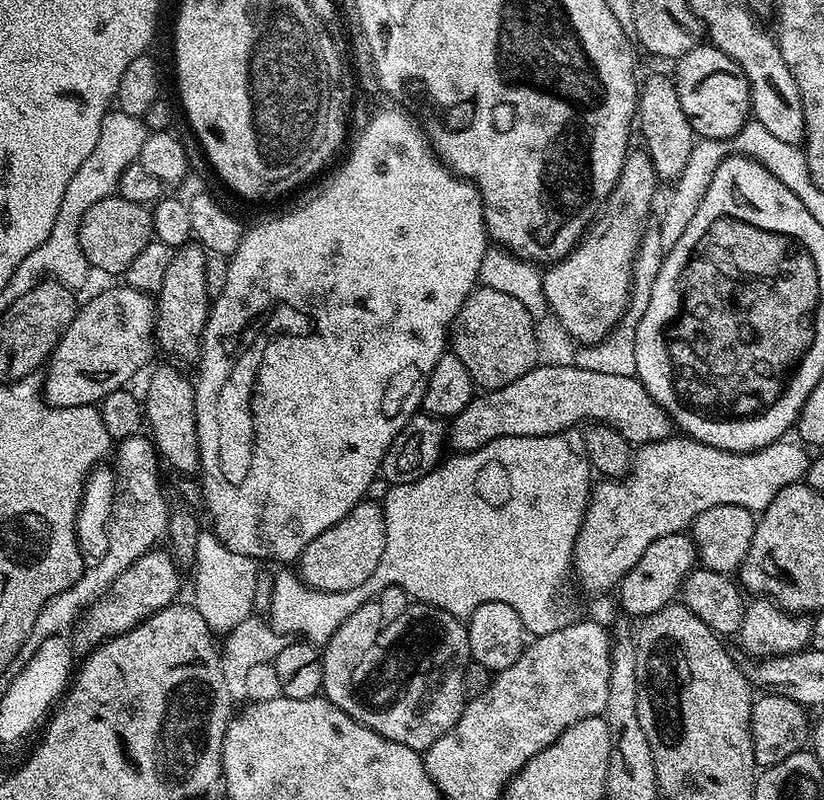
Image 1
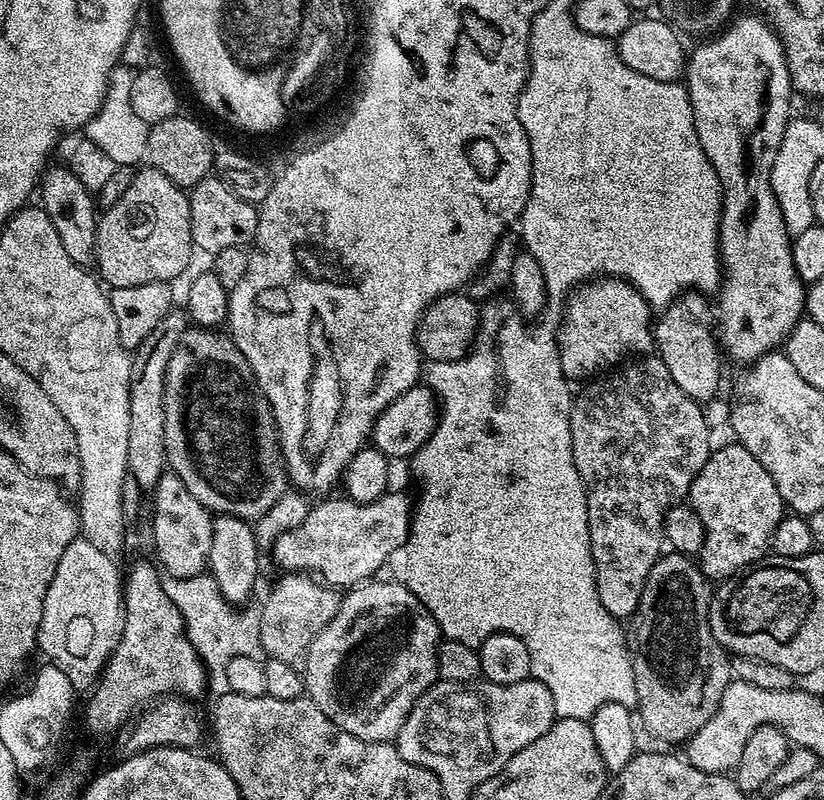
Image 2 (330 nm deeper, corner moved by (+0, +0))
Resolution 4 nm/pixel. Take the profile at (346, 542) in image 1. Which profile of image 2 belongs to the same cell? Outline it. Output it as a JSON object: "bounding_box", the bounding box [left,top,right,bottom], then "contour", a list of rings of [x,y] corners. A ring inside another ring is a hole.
{"bounding_box":[258,572,341,665],"contour":[[[290,572],[281,577],[281,580],[273,586],[272,593],[265,598],[264,605],[259,605],[258,608],[260,641],[264,648],[262,652],[265,657],[273,656],[280,659],[281,662],[299,665],[308,655],[308,647],[312,645],[314,638],[326,626],[326,622],[330,622],[330,618],[334,618],[341,597],[338,595],[337,589],[321,582],[315,575]]]}

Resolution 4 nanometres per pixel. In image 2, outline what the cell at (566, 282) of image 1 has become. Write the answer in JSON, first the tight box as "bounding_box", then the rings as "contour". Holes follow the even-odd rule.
{"bounding_box":[558,276,653,381],"contour":[[[601,276],[572,289],[562,308],[563,316],[564,321],[558,324],[560,365],[569,381],[587,381],[625,358],[653,351],[653,309],[649,308],[647,298],[623,278]]]}

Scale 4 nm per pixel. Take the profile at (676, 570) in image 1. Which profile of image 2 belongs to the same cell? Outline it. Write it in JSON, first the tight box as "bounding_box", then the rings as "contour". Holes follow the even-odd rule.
{"bounding_box":[687,442,786,582],"contour":[[[731,442],[725,448],[717,447],[702,466],[702,470],[694,478],[687,499],[693,510],[702,518],[704,527],[704,545],[698,557],[698,563],[704,569],[705,576],[716,582],[723,582],[736,572],[743,572],[750,564],[755,564],[769,551],[774,530],[786,515],[786,505],[782,494],[778,494],[778,486],[774,486],[774,478],[739,442]]]}

